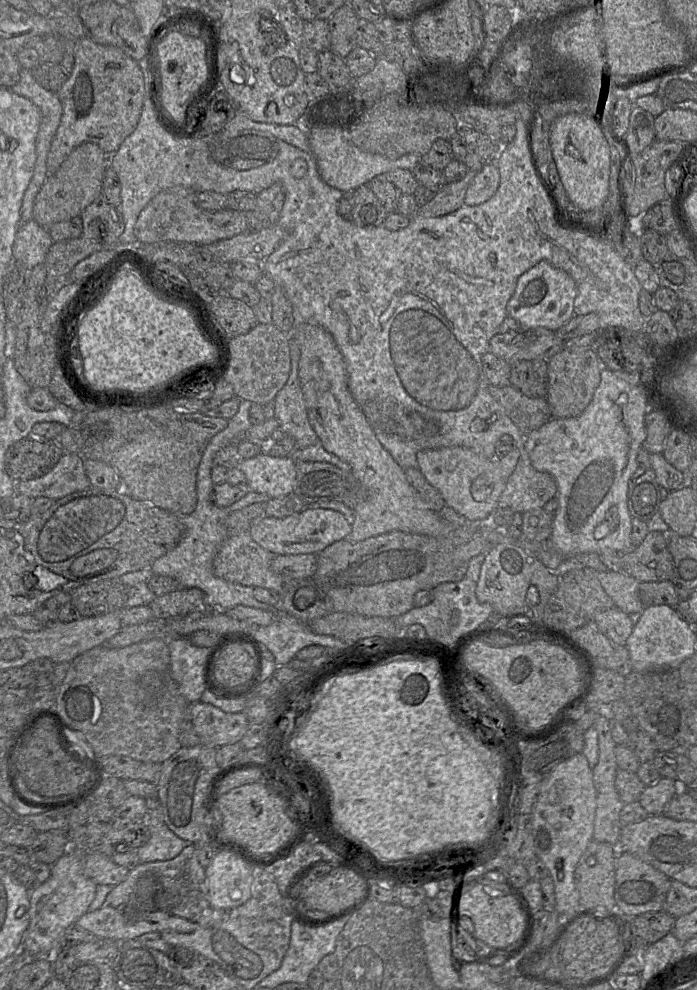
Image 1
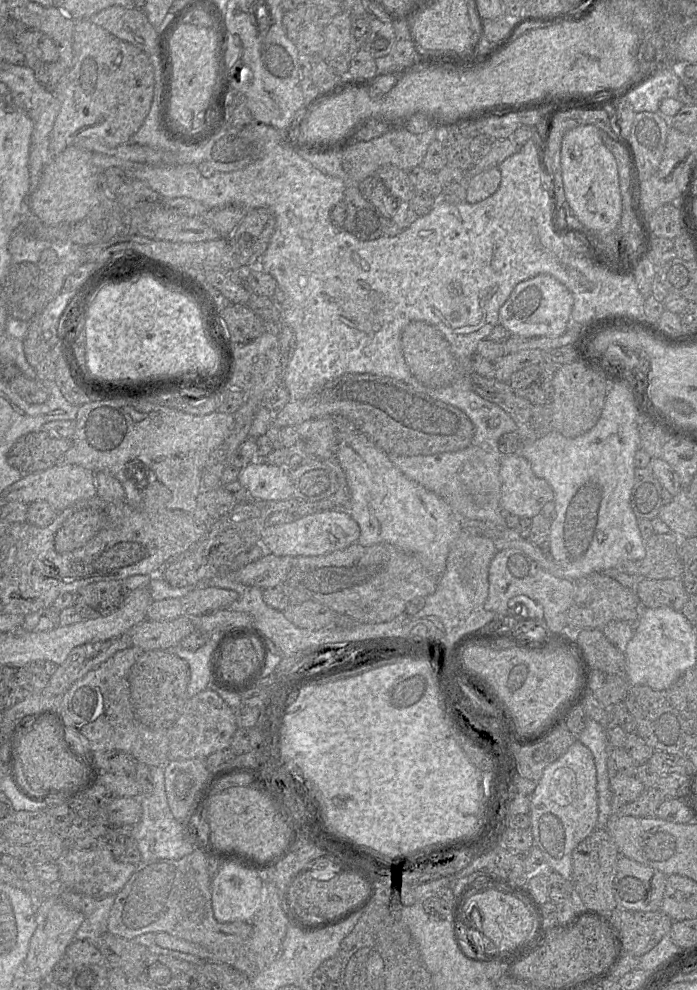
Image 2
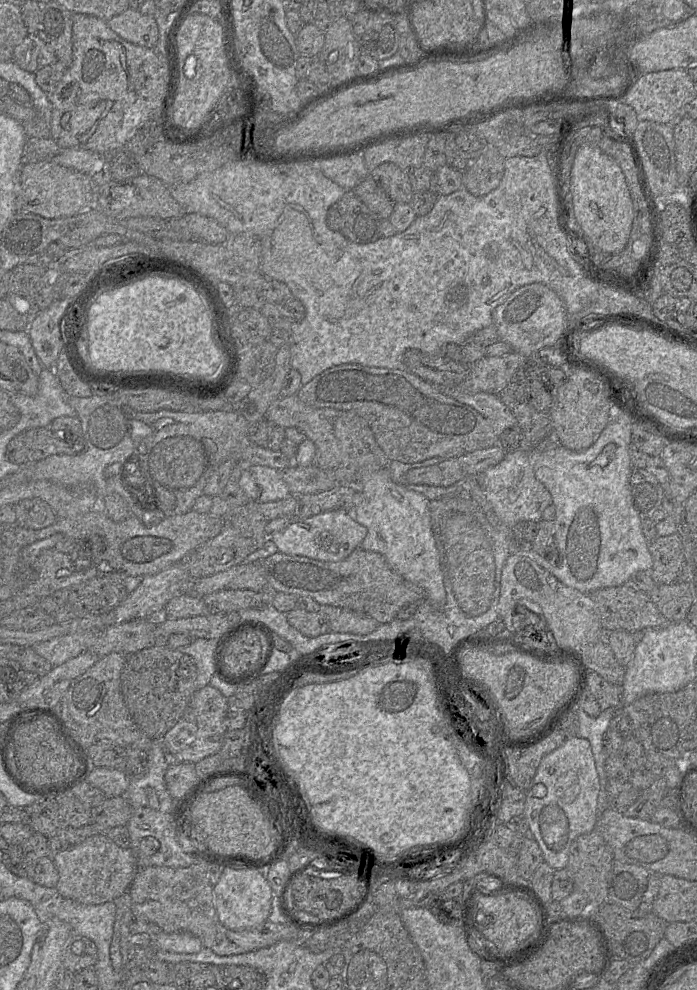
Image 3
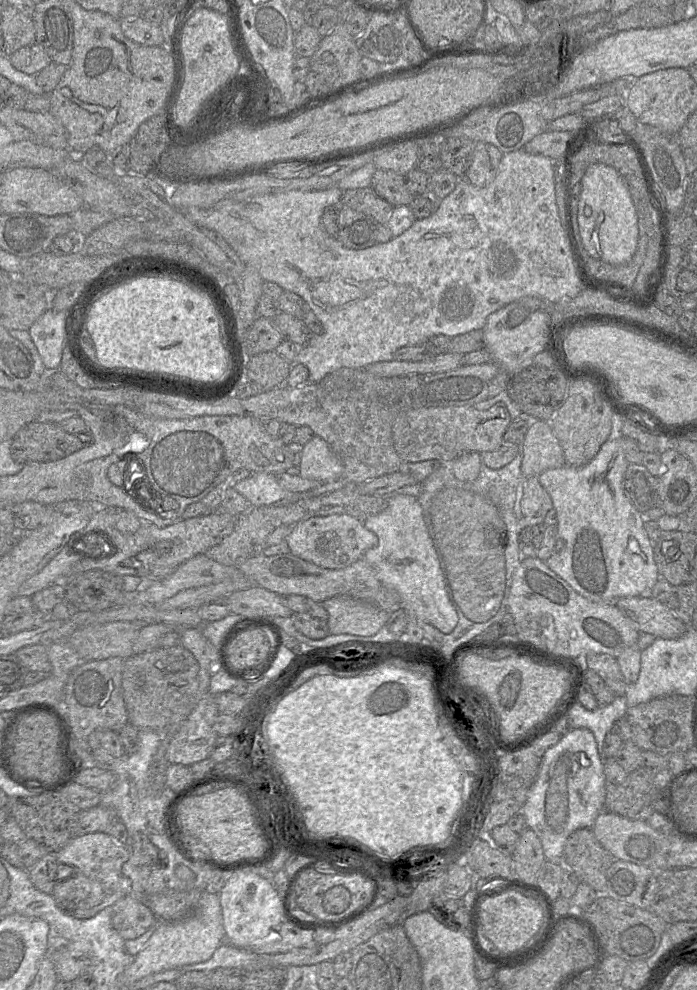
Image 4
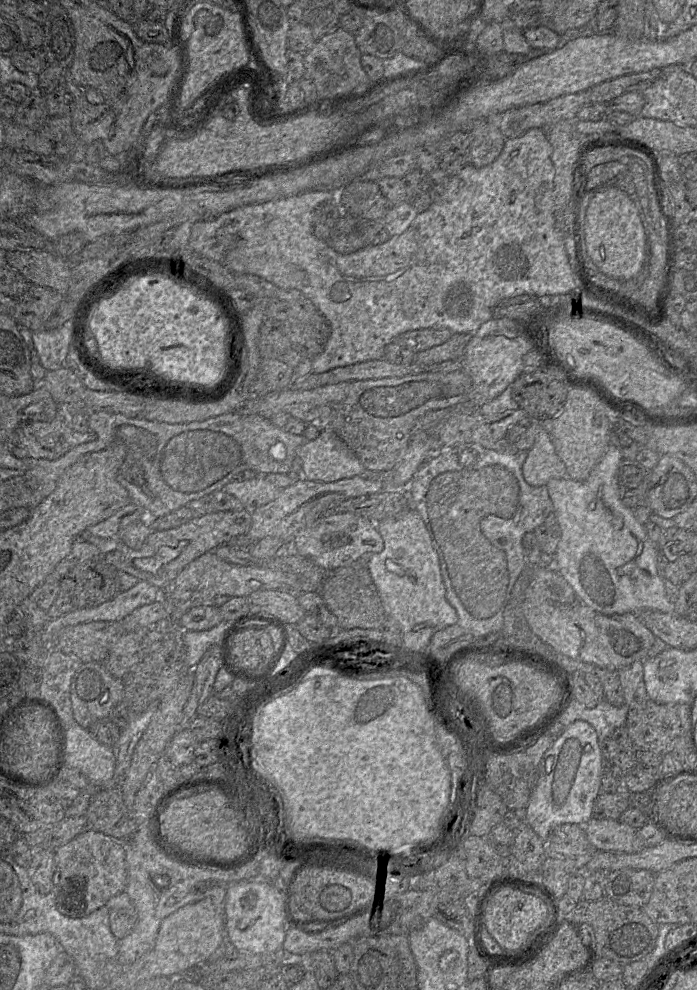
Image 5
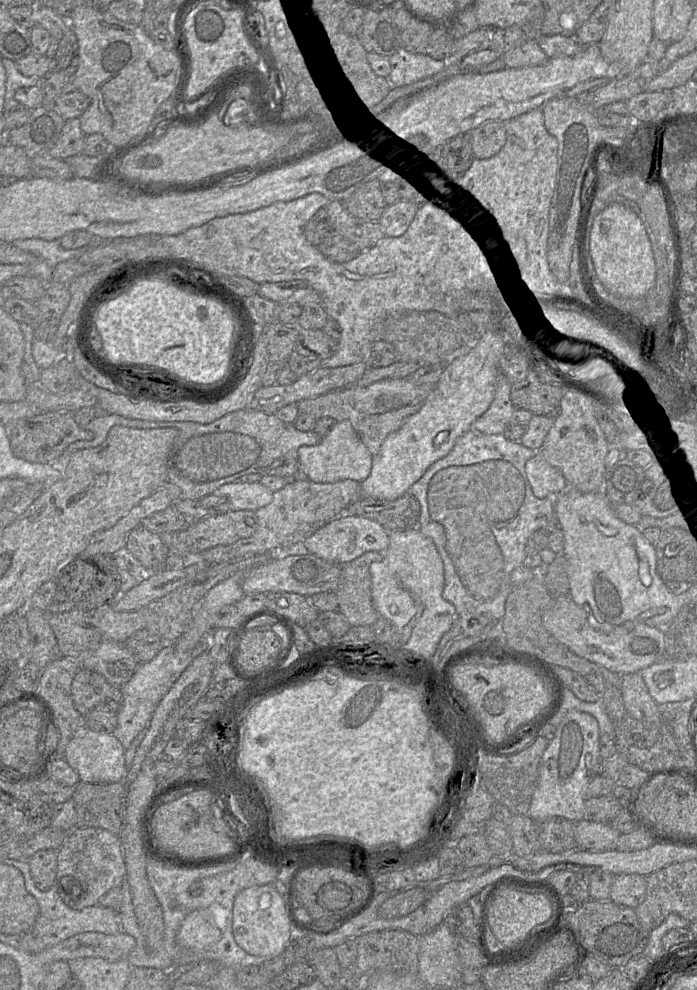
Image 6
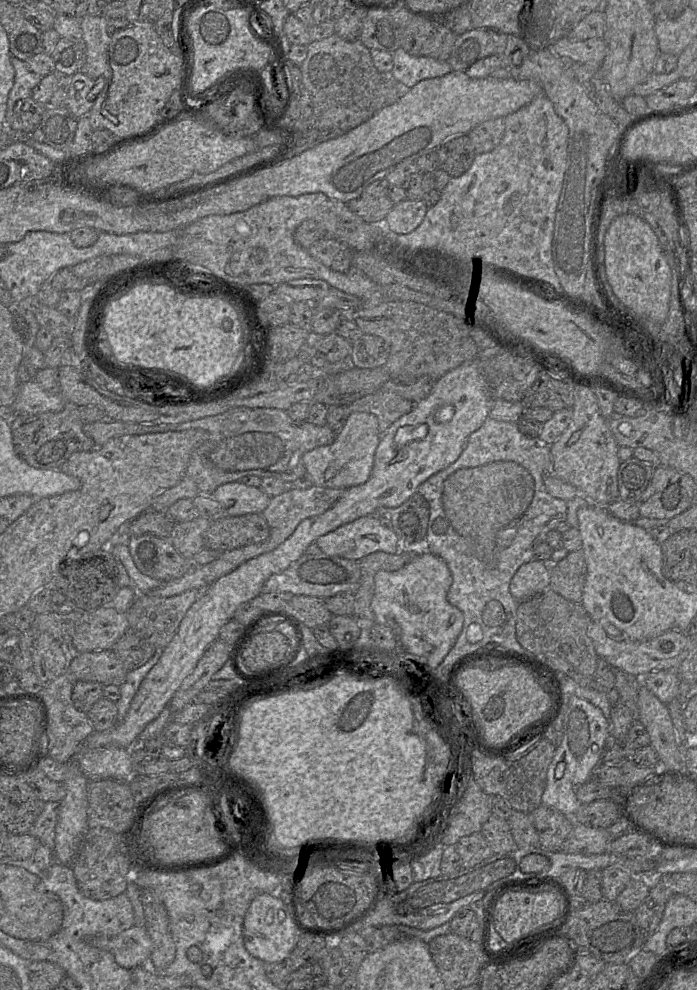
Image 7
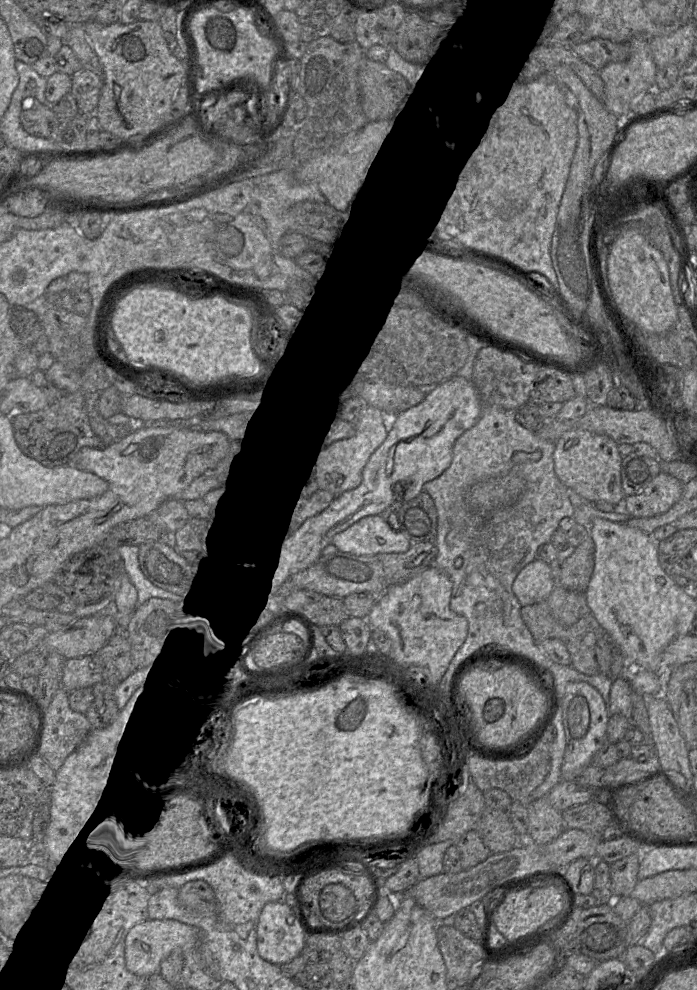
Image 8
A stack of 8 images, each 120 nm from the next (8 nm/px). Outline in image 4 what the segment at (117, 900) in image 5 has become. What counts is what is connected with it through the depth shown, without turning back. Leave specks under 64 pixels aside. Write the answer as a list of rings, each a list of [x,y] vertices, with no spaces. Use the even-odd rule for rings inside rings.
[[[125,896],[112,906],[112,926],[124,940],[134,940],[142,936],[158,919],[143,900]]]

